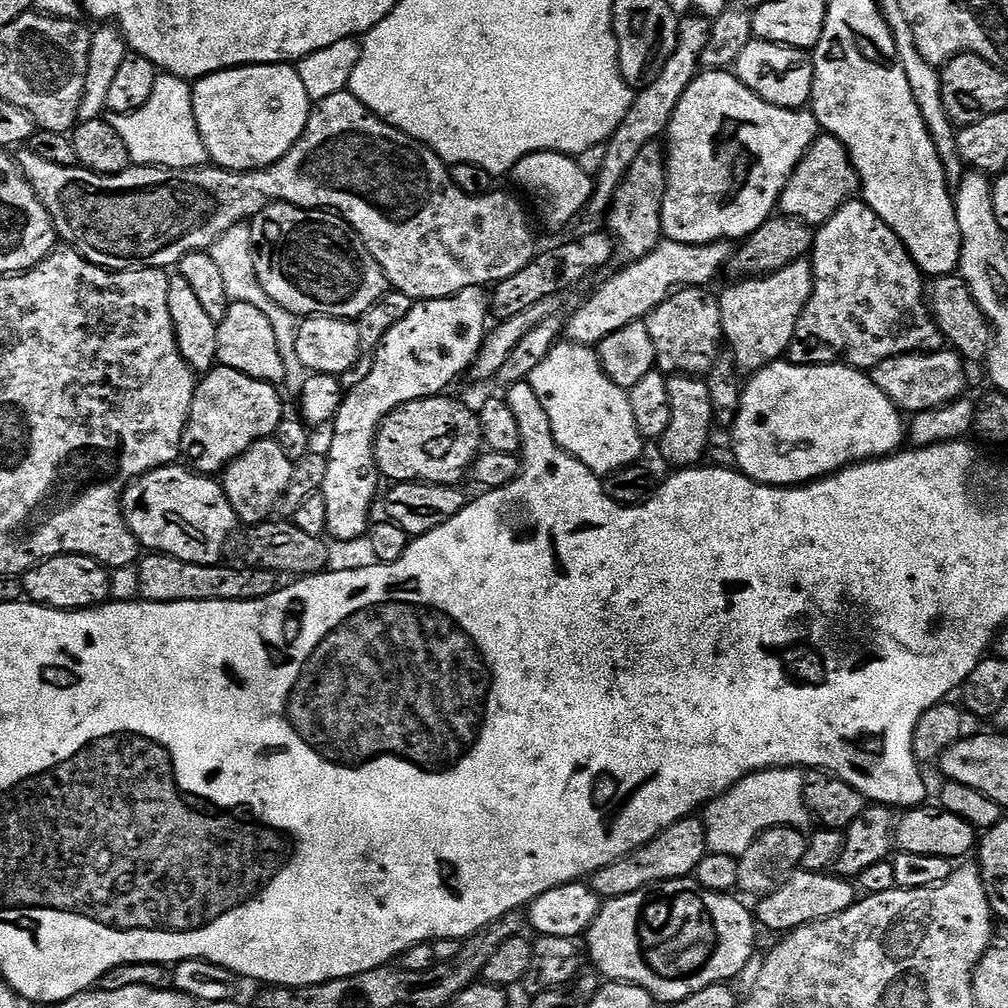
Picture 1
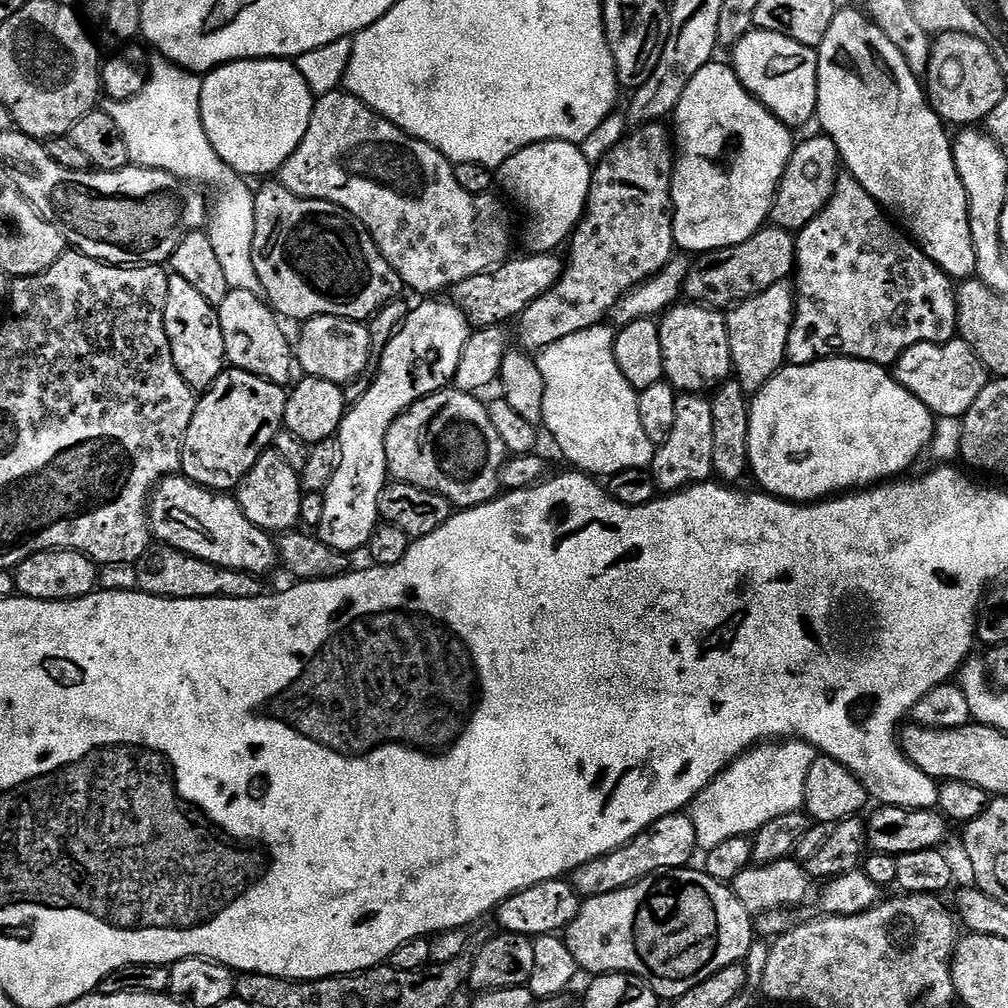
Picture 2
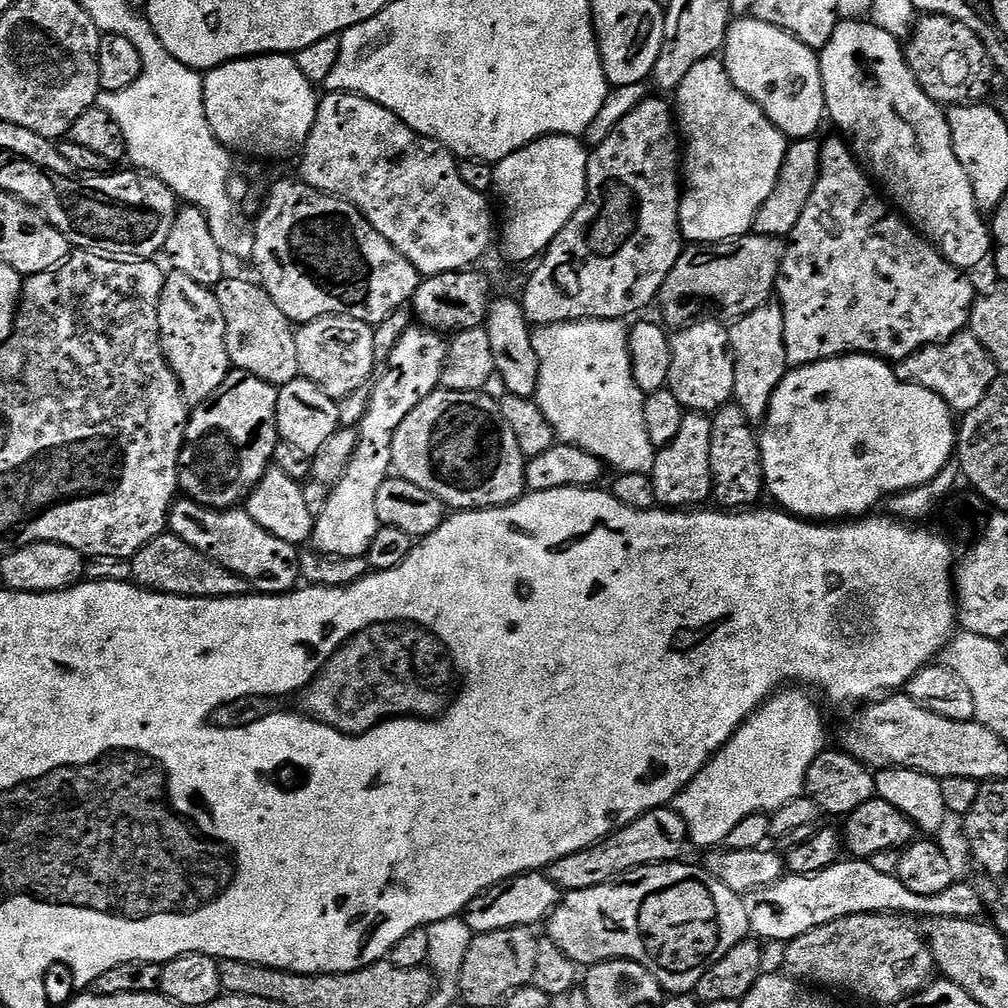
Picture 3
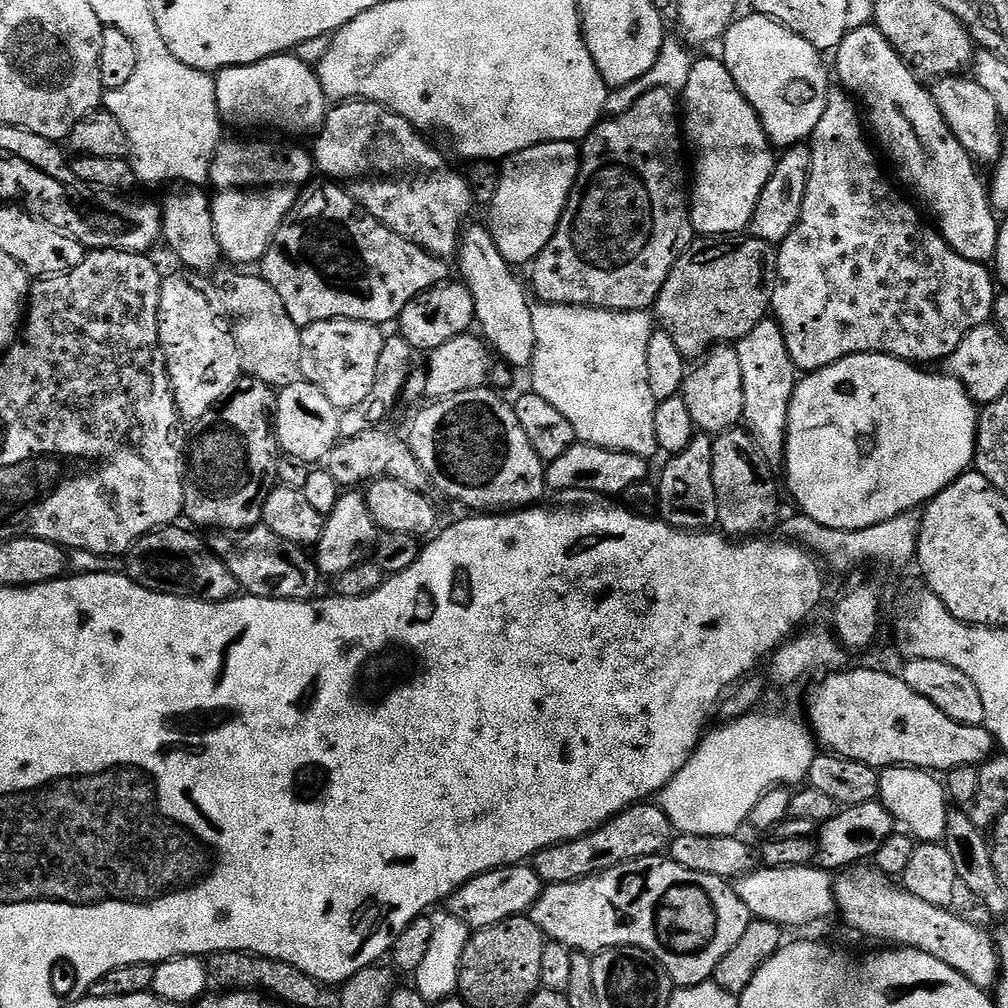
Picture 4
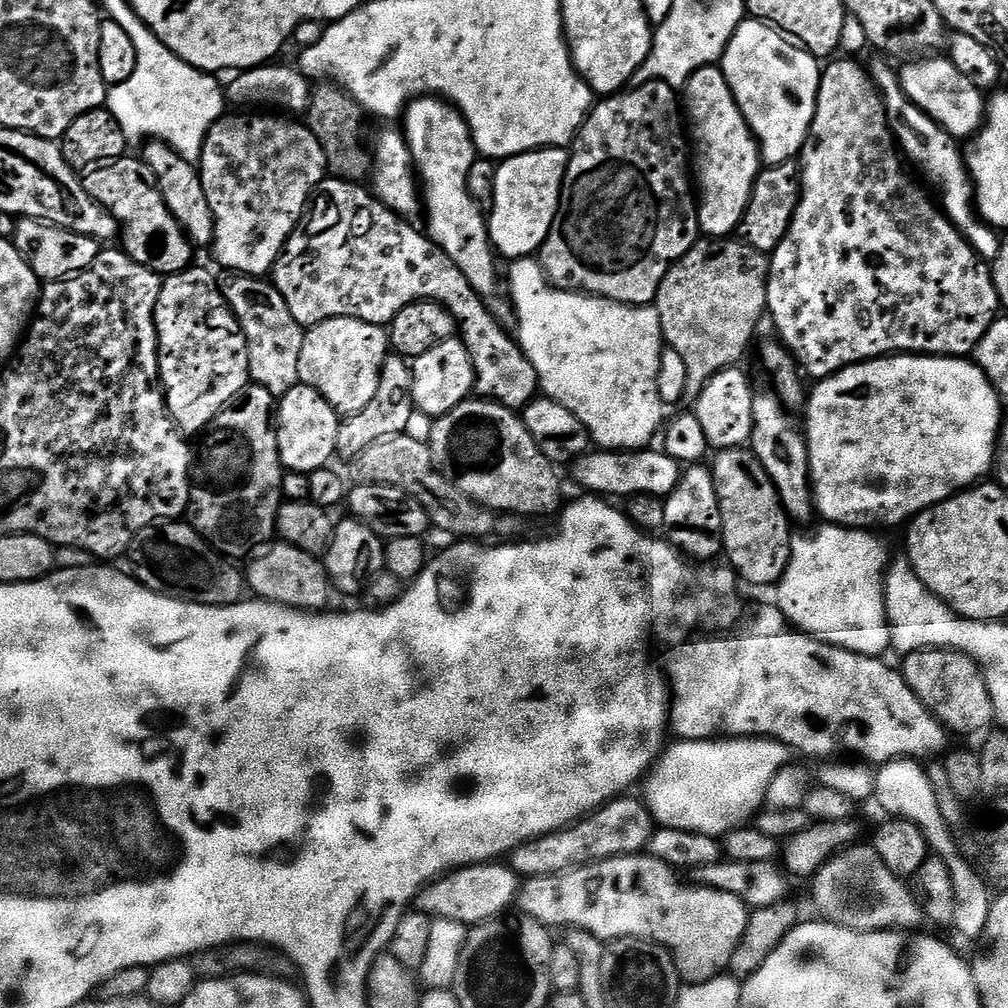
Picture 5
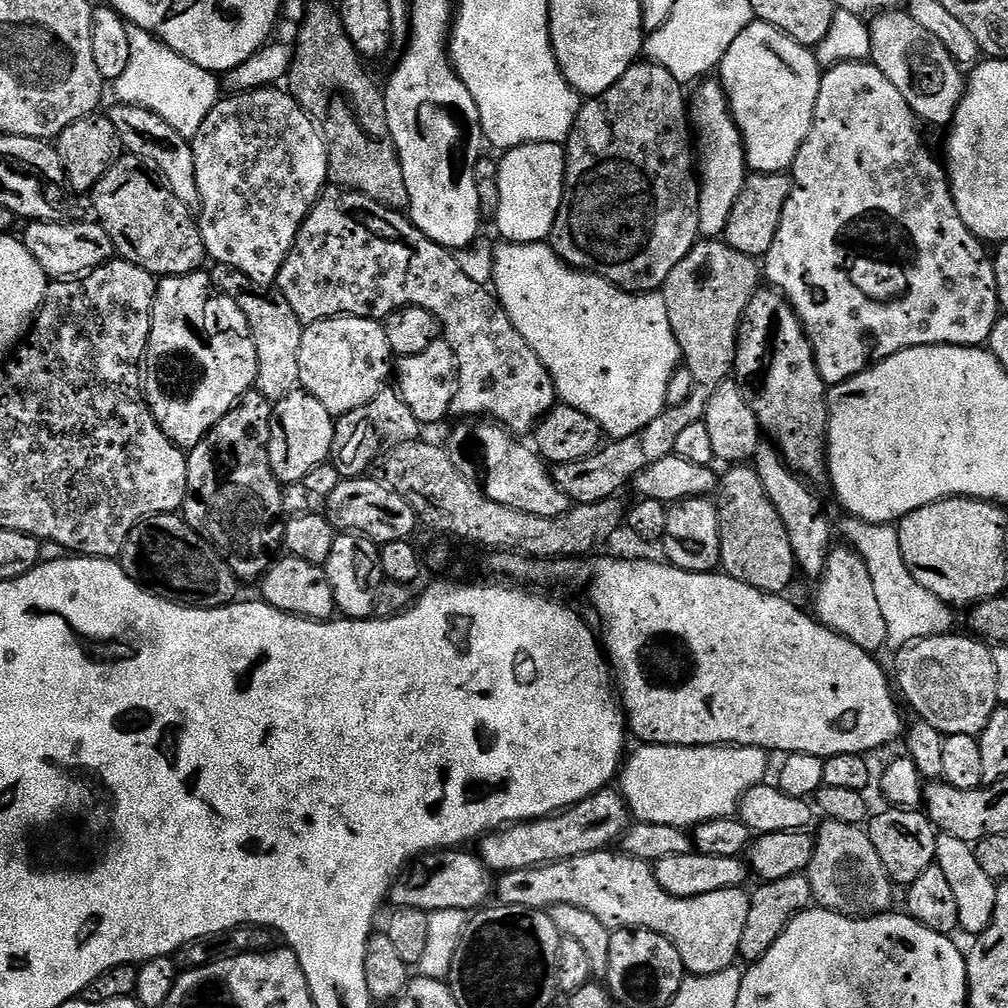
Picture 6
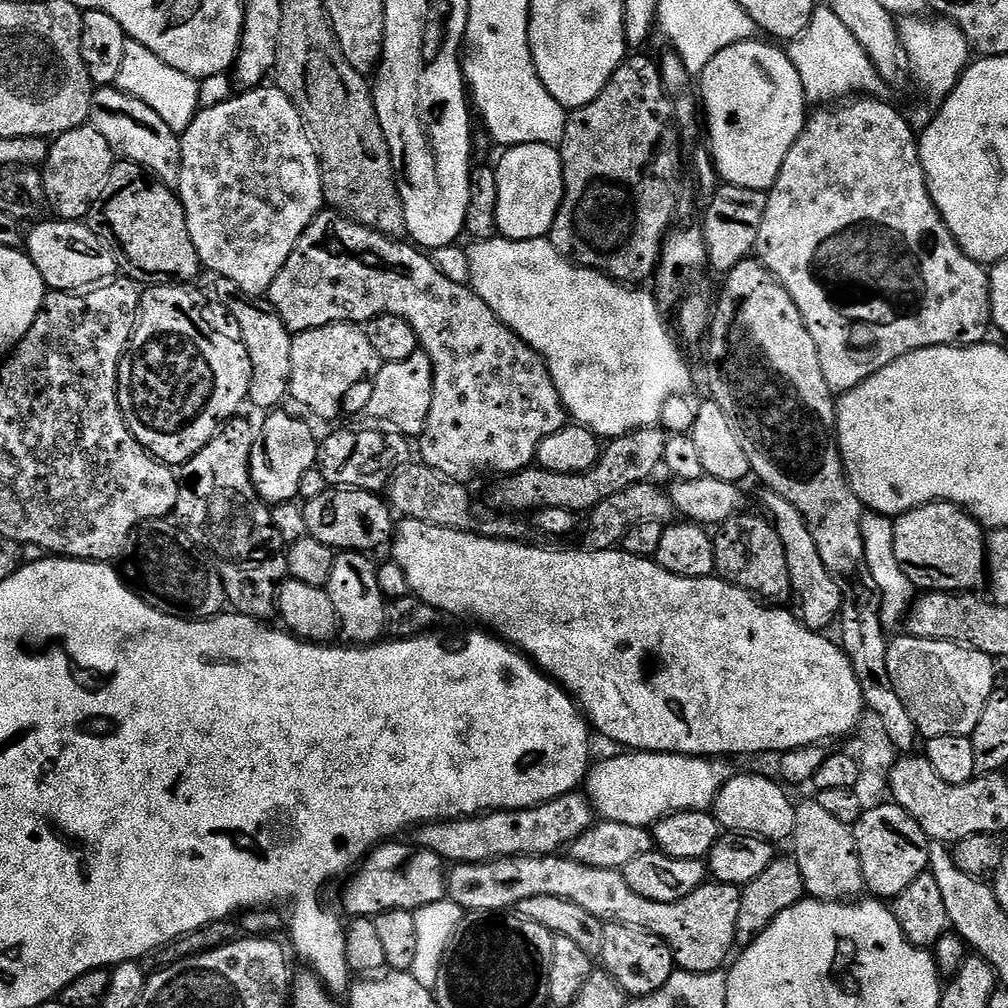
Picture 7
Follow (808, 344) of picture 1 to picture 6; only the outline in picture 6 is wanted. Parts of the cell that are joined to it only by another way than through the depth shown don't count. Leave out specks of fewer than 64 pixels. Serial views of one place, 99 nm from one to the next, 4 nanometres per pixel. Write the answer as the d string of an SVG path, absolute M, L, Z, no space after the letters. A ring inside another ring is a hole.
M852 60L848 63L833 64L827 71L821 75L820 89L818 90L818 98L816 99L816 109L814 110L814 118L812 119L812 128L808 131L806 142L802 142L802 146L798 150L796 160L792 163L790 175L792 178L792 189L788 195L786 206L782 210L782 222L778 226L778 234L774 234L774 246L770 246L770 250L762 258L762 276L771 287L777 289L781 296L792 305L792 309L796 312L797 318L800 319L800 325L804 327L804 333L808 335L808 341L812 344L812 352L816 355L816 365L818 372L825 385L841 384L850 378L854 378L860 372L864 372L872 365L882 362L886 358L890 358L894 354L898 354L902 350L910 350L918 346L930 346L931 344L957 344L959 348L974 348L984 346L989 343L991 331L998 319L1002 316L1000 299L998 298L998 290L996 289L996 265L990 252L987 252L985 245L977 240L975 234L968 229L962 222L962 218L956 209L956 203L952 201L952 189L946 179L945 169L938 161L932 157L930 149L924 145L924 140L920 137L921 125L918 123L917 116L910 110L910 106L906 102L906 98L902 98L901 92L886 78L885 74L871 62L861 62Z

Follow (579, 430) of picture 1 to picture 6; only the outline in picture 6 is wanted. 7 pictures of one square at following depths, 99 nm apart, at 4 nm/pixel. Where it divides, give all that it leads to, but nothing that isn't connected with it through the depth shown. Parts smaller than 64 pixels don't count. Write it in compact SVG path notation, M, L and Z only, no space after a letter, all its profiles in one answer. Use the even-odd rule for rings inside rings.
M500 242L497 245L496 253L492 256L492 280L496 283L494 295L504 307L504 313L508 315L510 322L514 322L518 334L522 334L522 338L526 338L532 352L538 354L538 358L546 366L546 370L552 376L552 381L556 387L557 397L567 407L582 410L582 414L594 418L594 422L598 422L601 433L608 435L609 432L609 437L612 438L629 436L638 430L642 430L642 426L654 422L654 418L658 418L658 414L664 411L666 407L666 390L670 378L682 364L680 347L674 338L674 330L670 326L670 314L666 314L666 302L663 295L659 291L645 292L643 294L625 292L623 288L612 284L604 276L597 276L594 272L572 268L561 260L560 255L552 249L551 243L548 242L538 244Z

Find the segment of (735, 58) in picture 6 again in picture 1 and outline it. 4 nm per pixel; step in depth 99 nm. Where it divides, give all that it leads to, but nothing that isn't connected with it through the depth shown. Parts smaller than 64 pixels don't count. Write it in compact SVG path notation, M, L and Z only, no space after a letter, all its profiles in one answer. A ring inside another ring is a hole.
M753 38L742 50L742 58L734 66L734 74L754 94L779 108L803 109L812 98L812 83L816 75L812 57L803 48L791 48Z

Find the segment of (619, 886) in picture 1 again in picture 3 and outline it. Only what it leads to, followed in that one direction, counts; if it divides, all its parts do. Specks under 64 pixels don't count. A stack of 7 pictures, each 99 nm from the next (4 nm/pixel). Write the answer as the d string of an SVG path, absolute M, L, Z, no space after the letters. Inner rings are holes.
M675 807L656 808L639 816L634 822L618 832L613 832L605 840L599 840L591 848L570 854L566 858L558 858L546 869L546 875L561 893L574 890L590 890L594 886L609 884L612 880L633 872L635 868L651 864L670 864L681 859L684 847L689 847L688 827L686 822L676 813Z

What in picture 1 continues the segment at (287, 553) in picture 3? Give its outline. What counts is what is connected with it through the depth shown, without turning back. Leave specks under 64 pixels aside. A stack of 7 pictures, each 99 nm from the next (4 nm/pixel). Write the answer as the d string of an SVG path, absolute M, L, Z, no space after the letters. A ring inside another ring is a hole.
M179 463L133 480L124 492L123 505L126 526L130 526L141 549L191 564L221 563L220 551L238 529L234 506L226 498L223 483Z

